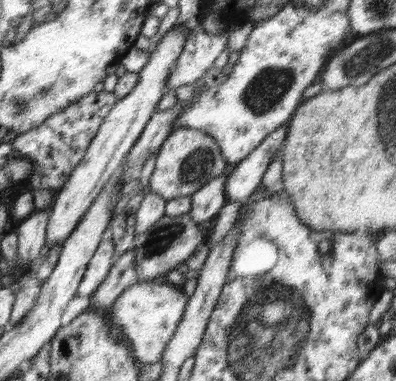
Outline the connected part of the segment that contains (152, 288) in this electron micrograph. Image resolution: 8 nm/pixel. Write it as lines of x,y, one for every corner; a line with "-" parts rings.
138,281
117,297
108,309
115,331
129,344
137,361
157,363
183,317
188,297
181,288
164,281

